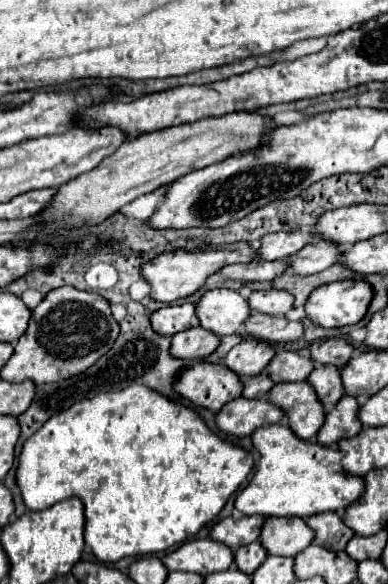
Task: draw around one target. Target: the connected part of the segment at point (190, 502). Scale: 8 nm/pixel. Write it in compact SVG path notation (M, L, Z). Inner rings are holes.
M143 384L117 392L103 392L73 404L55 416L23 444L17 468L17 484L29 510L45 510L75 494L85 504L85 542L103 562L125 556L155 554L195 536L219 516L229 496L253 470L253 454L223 440L189 406L181 406Z

